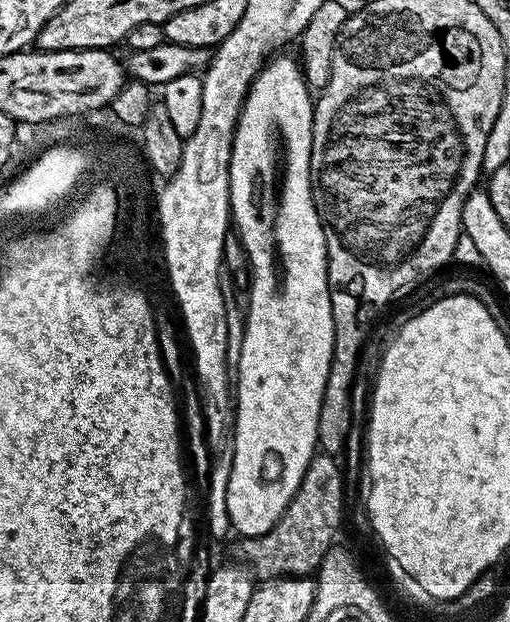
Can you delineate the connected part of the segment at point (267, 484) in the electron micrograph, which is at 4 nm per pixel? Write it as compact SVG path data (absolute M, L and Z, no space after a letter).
M277 54L262 68L249 87L249 96L241 111L237 123L237 133L231 150L231 202L229 210L232 223L241 237L243 246L249 255L249 266L253 273L253 287L249 289L249 306L245 316L245 337L239 354L238 382L235 385L235 423L231 428L231 443L234 446L234 464L227 482L226 504L229 522L234 533L242 532L245 538L261 536L275 526L275 522L289 508L291 498L301 489L305 471L315 453L318 451L317 427L319 410L323 402L323 390L327 386L327 374L333 357L333 315L329 297L329 275L327 274L327 246L321 219L313 205L313 185L309 183L309 159L313 145L313 106L314 97L305 81L302 65L289 56Z

